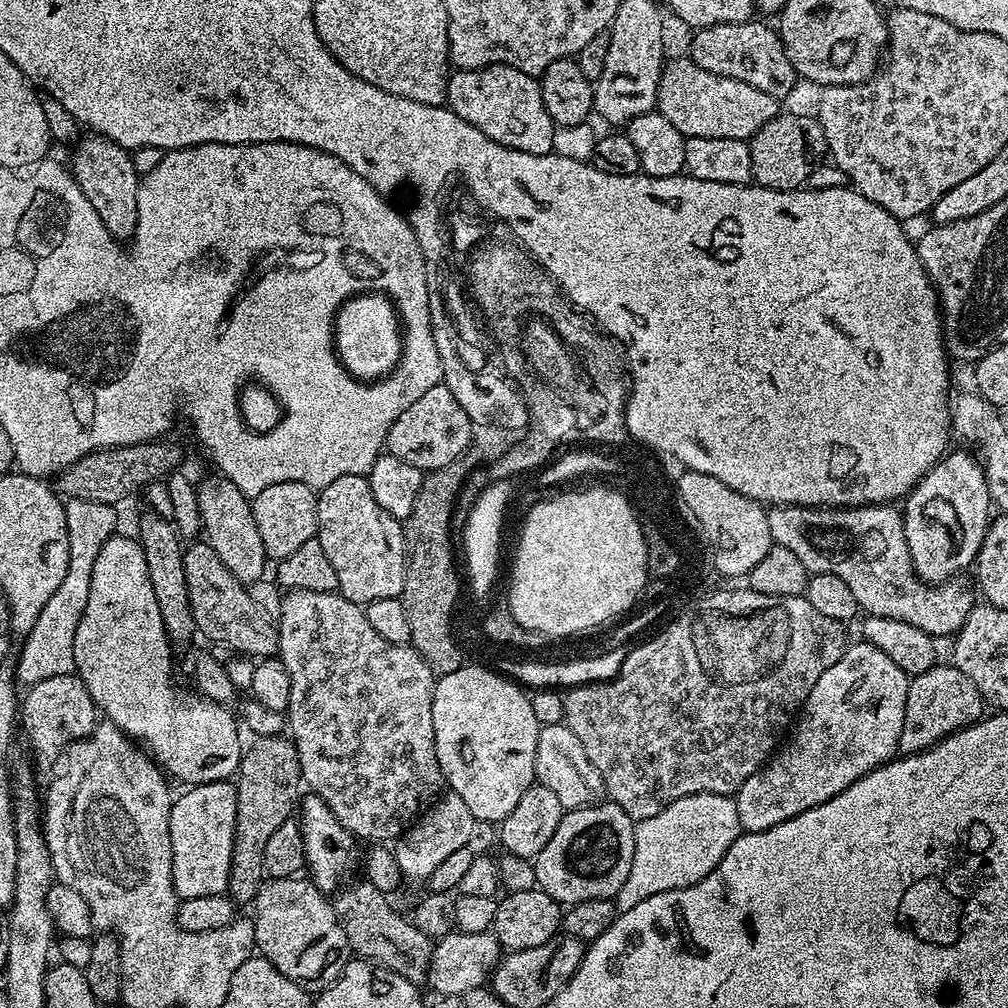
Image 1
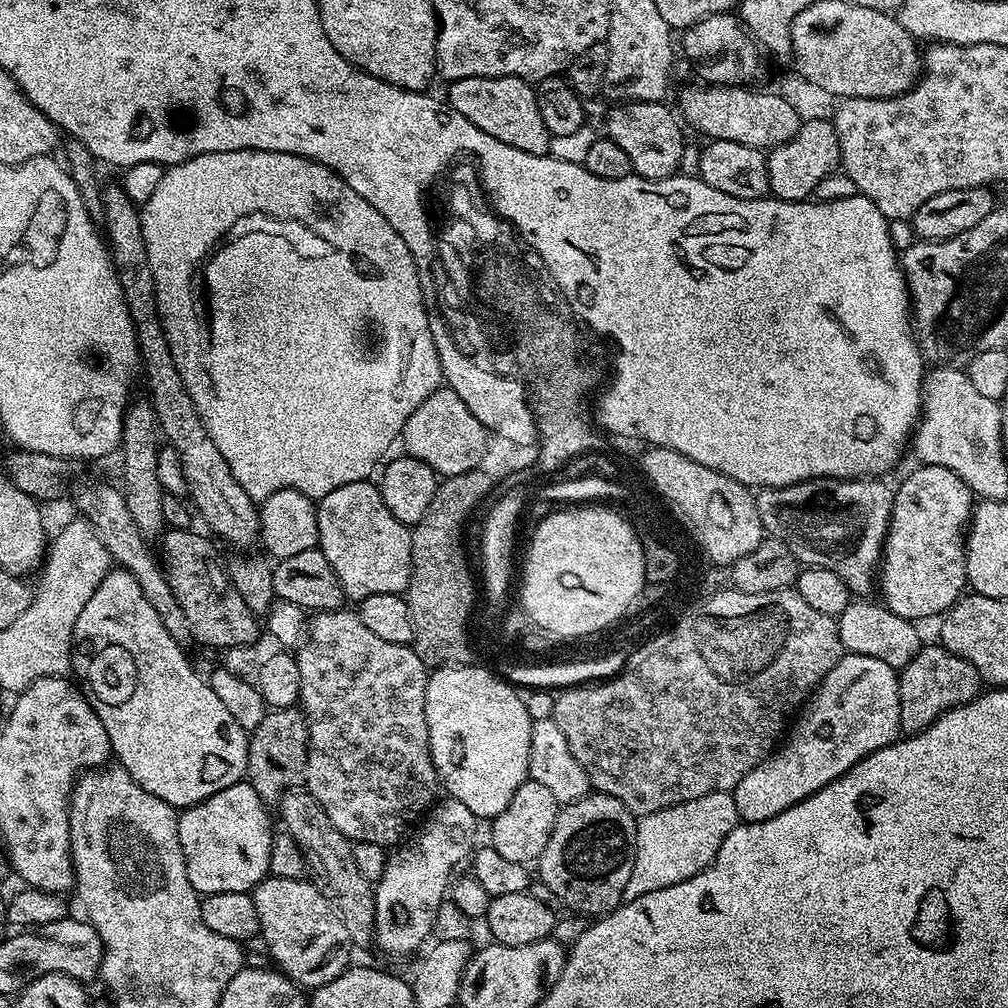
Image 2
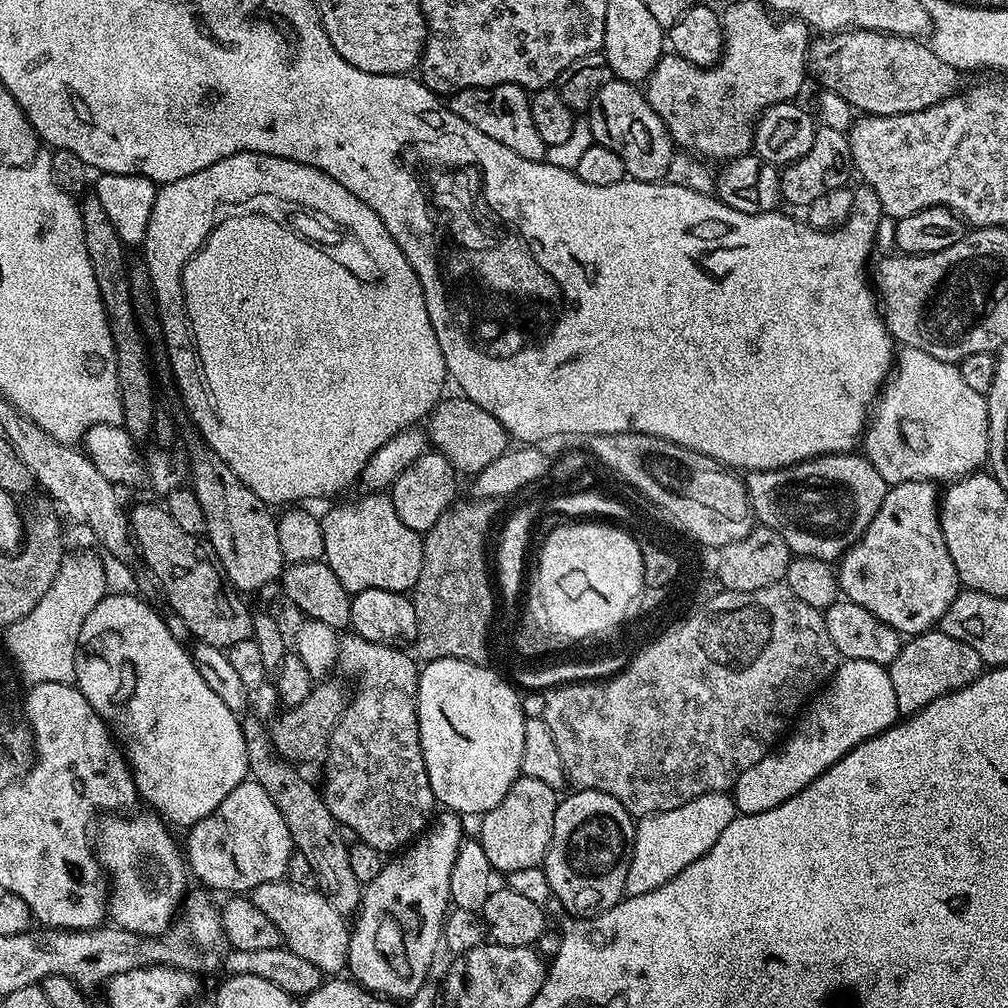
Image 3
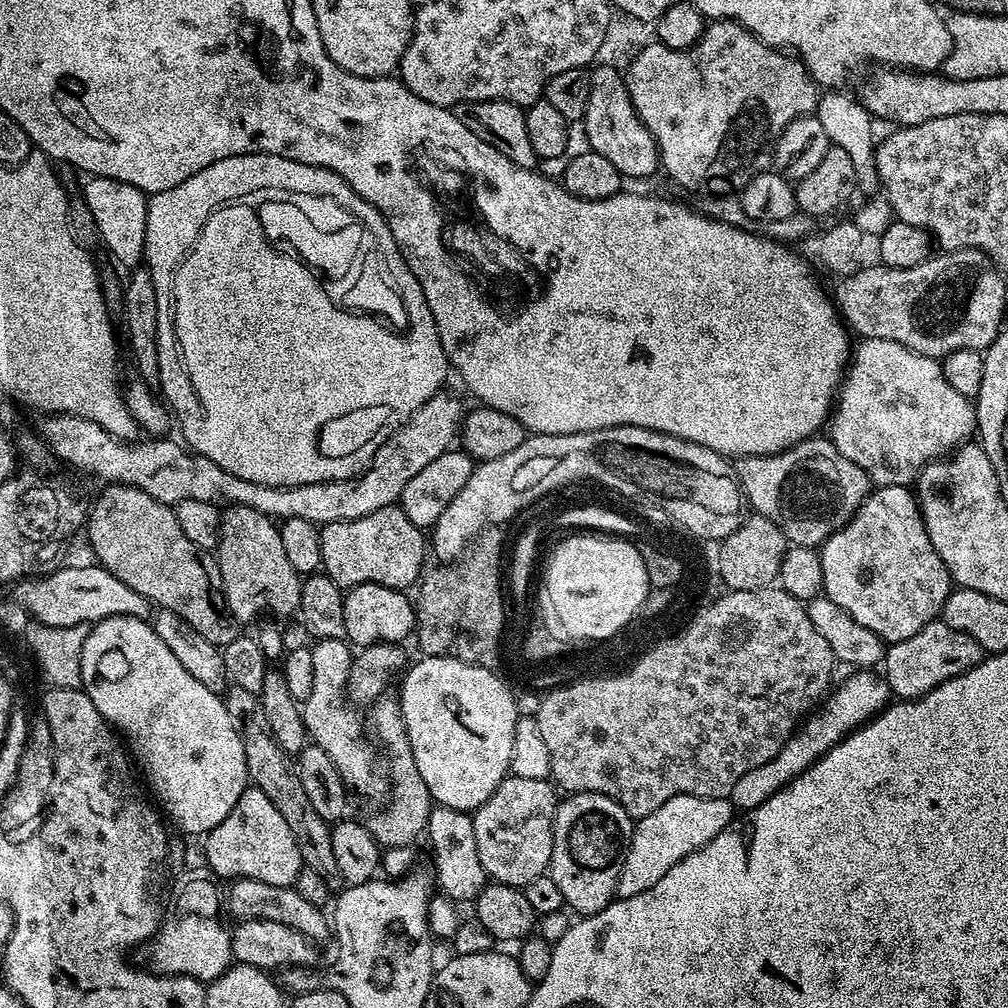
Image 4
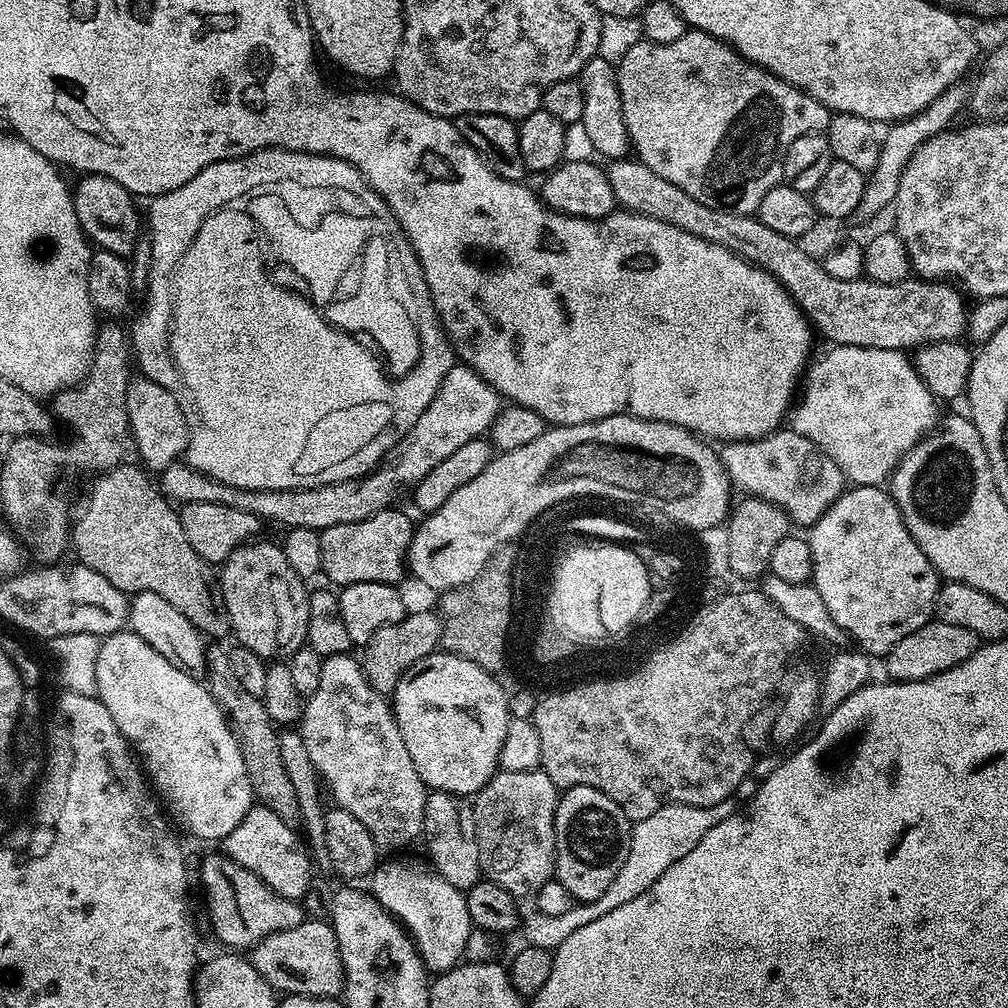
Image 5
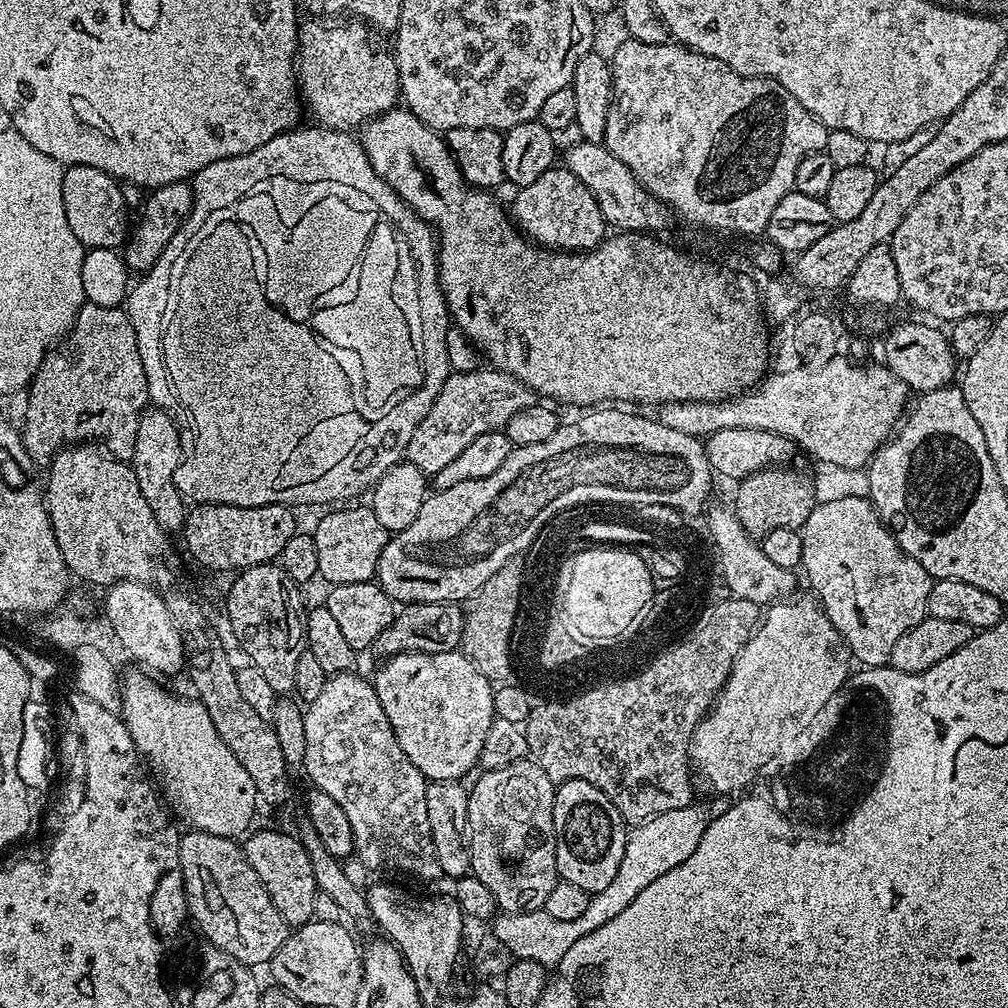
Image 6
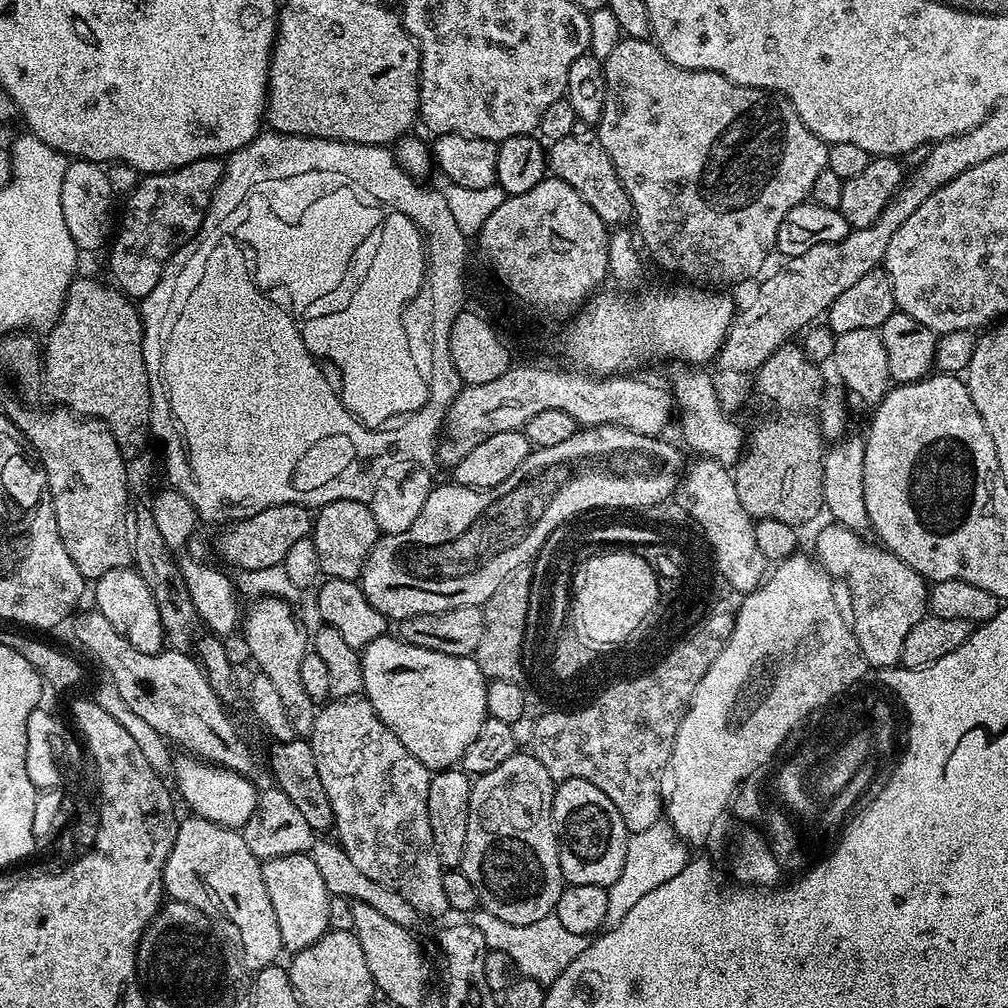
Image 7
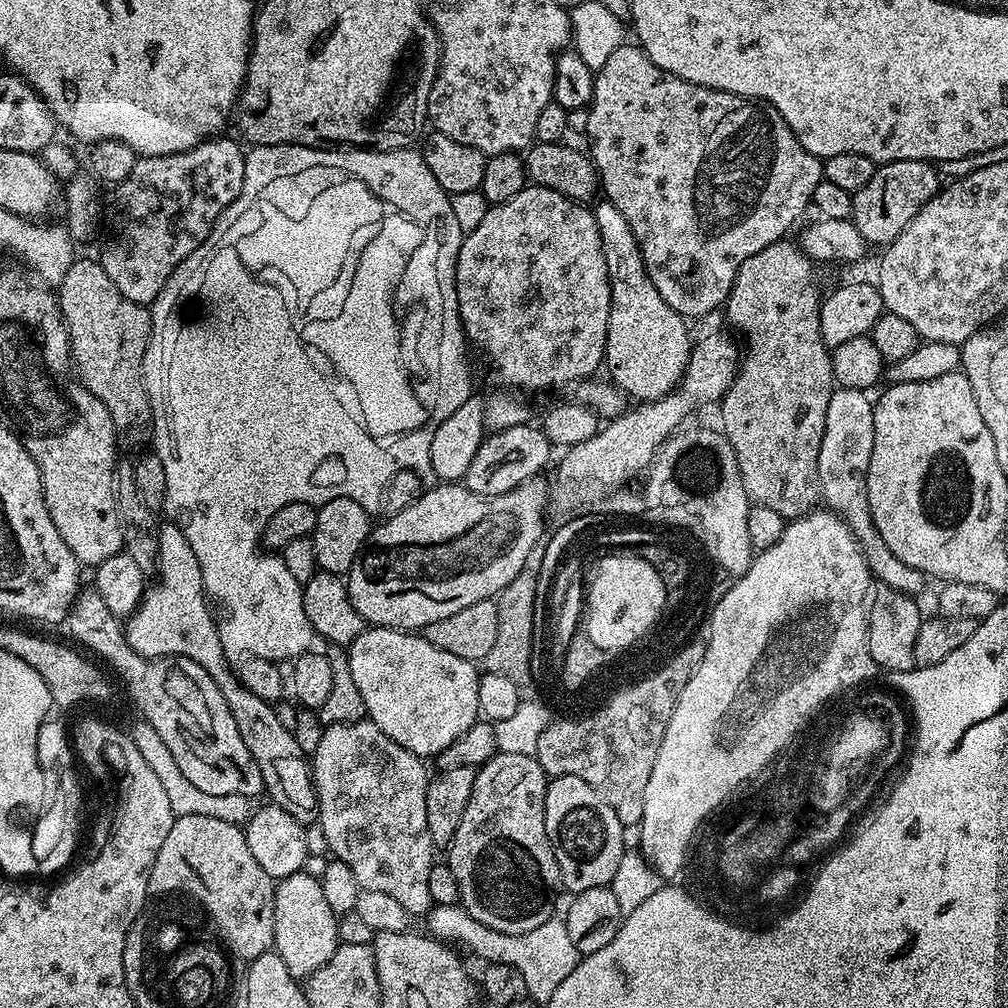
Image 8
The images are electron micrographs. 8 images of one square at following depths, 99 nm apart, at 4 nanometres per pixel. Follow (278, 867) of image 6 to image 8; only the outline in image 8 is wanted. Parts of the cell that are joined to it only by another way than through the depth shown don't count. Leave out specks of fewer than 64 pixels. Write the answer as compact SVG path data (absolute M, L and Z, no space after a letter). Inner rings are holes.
M303 870L290 874L276 884L276 905L274 906L274 951L286 962L290 974L297 978L307 978L318 970L318 966L326 966L340 944L338 934L338 915L330 908L323 894L323 883L317 877Z

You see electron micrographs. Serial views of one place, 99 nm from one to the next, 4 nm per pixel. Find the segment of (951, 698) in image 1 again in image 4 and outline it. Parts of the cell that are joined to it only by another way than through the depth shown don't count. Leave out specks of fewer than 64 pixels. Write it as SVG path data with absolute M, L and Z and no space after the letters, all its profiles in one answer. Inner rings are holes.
M937 618L911 638L902 638L902 642L887 645L882 661L882 675L893 697L901 701L917 700L950 678L978 666L985 655L984 649L974 642L974 638L970 638L970 634L954 630L954 626L950 626L943 618Z

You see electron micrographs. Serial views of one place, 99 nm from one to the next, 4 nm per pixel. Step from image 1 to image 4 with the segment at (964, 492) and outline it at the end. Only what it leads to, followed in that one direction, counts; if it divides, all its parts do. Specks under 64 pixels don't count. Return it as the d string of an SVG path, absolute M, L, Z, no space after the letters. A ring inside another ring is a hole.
M903 484L880 486L869 492L860 509L850 518L850 522L838 529L835 534L829 536L819 549L819 553L820 561L822 562L822 574L824 575L823 595L831 598L842 610L846 610L850 614L850 618L854 618L854 622L859 622L860 625L866 626L866 630L874 630L874 634L881 636L888 644L897 644L902 642L902 638L911 638L913 634L918 634L918 630L922 630L927 626L930 621L937 619L943 613L948 593L954 587L952 575L946 570L942 558L938 558L938 550L934 550L934 546L930 542L930 534L926 534L926 526L920 516L920 509L913 489Z

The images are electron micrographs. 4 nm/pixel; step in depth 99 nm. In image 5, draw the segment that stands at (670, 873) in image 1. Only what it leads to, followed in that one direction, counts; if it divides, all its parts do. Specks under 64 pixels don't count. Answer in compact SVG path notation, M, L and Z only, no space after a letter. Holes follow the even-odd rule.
M735 799L723 800L714 806L690 806L689 804L667 804L662 810L654 810L650 818L642 818L631 825L632 837L626 854L626 862L622 862L622 870L614 874L614 882L606 886L606 894L597 900L576 902L566 914L551 916L536 912L532 916L525 915L522 920L522 933L529 945L554 950L574 930L582 930L586 922L594 922L594 918L602 918L602 914L610 914L610 910L618 910L618 906L626 906L626 902L634 902L638 894L650 890L654 882L662 874L672 871L672 867L680 863L682 858L690 854L706 838L709 830L714 830L718 822L730 818L738 804Z

